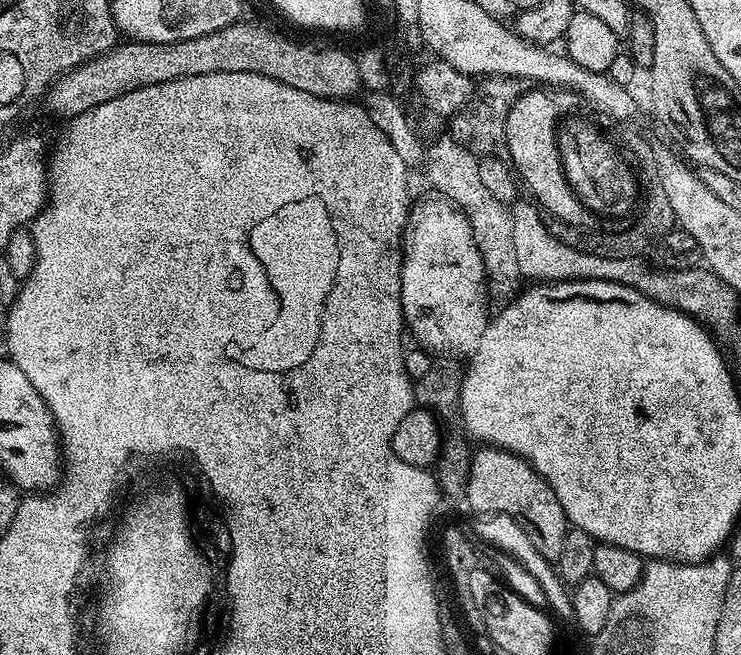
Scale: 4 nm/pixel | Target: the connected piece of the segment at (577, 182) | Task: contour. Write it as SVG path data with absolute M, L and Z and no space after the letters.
M572 114L561 123L556 141L562 166L576 197L597 217L624 216L636 200L637 173L629 167L611 139L584 116Z

